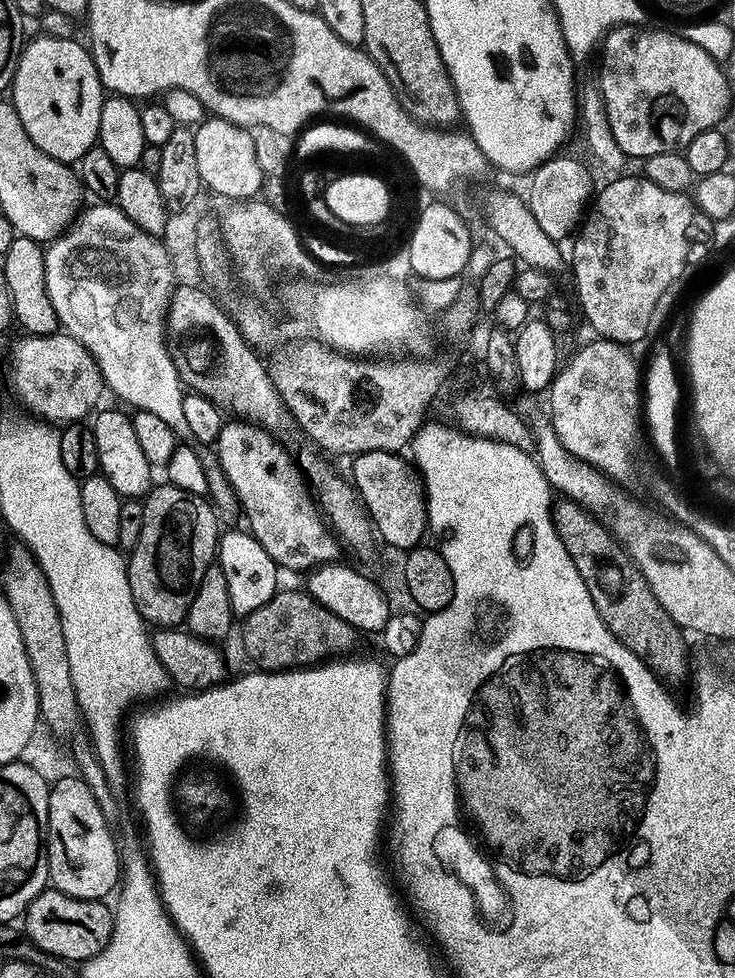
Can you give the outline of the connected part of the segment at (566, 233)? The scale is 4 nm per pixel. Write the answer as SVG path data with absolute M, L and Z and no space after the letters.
M560 154L537 167L529 177L524 199L532 216L545 234L557 242L569 239L577 231L593 195L591 174L587 163Z

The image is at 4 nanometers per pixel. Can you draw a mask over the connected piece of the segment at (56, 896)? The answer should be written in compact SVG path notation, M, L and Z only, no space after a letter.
M55 890L39 892L28 903L28 910L22 917L23 935L27 936L34 946L38 946L46 954L57 956L58 959L67 962L93 960L107 946L112 937L112 918L114 912L109 905L108 908L106 905L107 903L104 900L83 900L82 898L67 896Z

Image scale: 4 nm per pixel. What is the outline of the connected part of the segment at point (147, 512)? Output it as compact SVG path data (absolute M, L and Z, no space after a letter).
M167 482L159 484L157 483L142 500L142 532L126 560L128 581L134 606L138 606L138 614L145 622L157 629L180 628L188 619L190 602L194 602L194 594L202 582L202 574L213 567L217 559L222 528L216 525L217 509L205 497L195 496Z

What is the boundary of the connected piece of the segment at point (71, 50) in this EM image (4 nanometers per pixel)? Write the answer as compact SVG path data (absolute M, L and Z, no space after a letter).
M43 39L21 51L15 65L10 103L16 107L18 118L22 118L22 126L34 146L50 158L72 166L97 143L106 89L100 83L87 47L76 52L71 39Z

